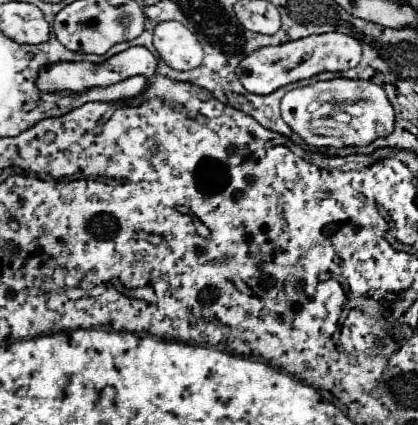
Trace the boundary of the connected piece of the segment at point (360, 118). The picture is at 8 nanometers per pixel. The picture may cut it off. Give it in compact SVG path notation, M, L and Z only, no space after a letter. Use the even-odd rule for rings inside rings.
M333 78L289 90L281 100L281 116L311 146L363 146L393 132L395 112L381 86L367 80Z

